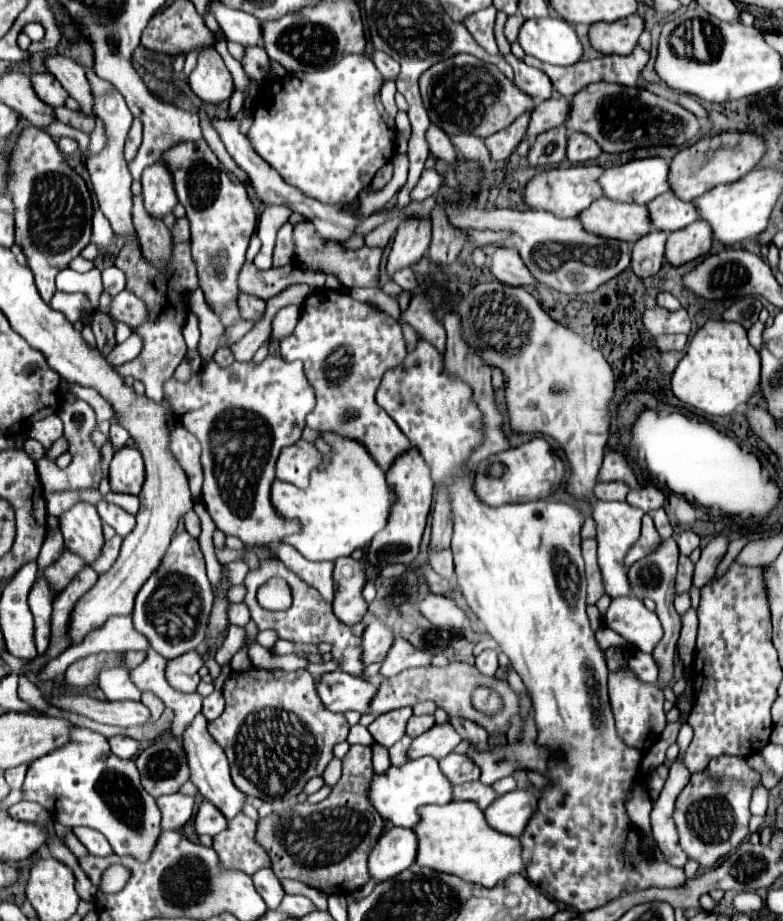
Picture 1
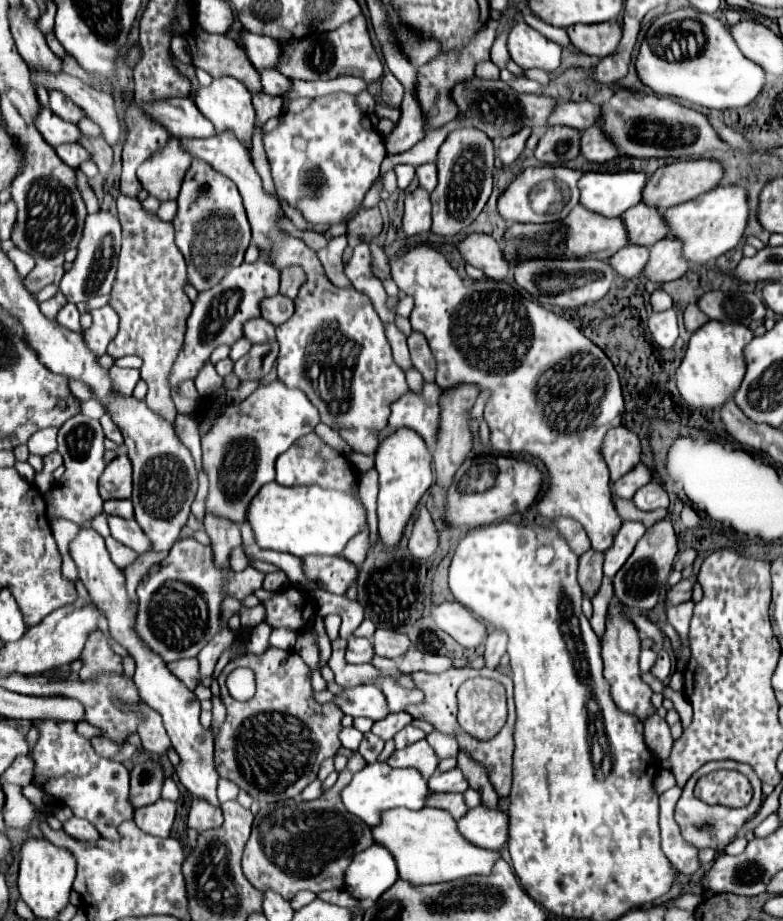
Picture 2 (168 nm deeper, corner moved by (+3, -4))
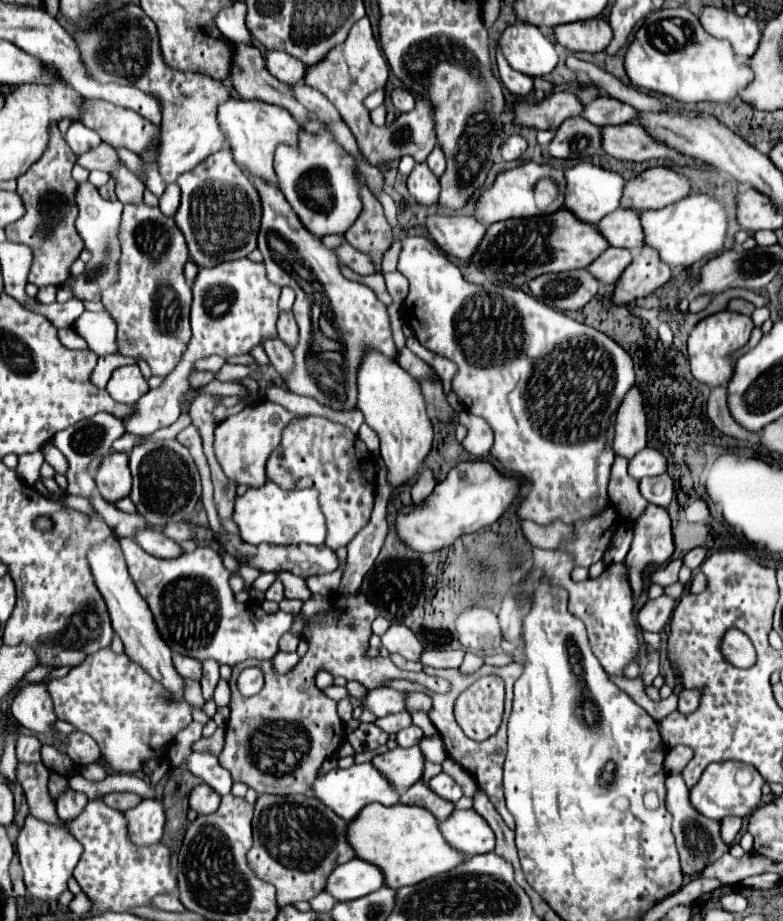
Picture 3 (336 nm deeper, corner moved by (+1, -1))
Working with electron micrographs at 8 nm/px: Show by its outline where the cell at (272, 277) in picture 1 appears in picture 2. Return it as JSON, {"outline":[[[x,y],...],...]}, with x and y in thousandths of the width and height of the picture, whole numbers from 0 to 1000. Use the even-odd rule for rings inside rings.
{"outline":[[[359,318],[336,325],[333,329],[333,344],[346,349],[351,355],[364,351],[374,342],[374,327],[369,322],[361,322]]]}

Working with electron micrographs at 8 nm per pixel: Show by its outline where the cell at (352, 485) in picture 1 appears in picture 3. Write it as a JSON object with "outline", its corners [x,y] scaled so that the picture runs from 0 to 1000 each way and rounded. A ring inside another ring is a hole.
{"outline":[[[341,523],[333,530],[318,530],[310,539],[300,541],[295,565],[305,573],[305,582],[318,591],[413,591],[415,562],[407,552],[402,532],[359,532],[354,526]]]}

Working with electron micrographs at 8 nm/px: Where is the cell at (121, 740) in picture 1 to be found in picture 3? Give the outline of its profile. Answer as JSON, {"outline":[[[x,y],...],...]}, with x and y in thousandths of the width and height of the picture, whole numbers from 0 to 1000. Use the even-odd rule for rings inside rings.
{"outline":[[[91,795],[91,797],[86,797],[86,801],[80,803],[80,808],[86,812],[86,821],[93,827],[103,830],[103,832],[124,827],[126,821],[129,821],[124,806],[116,799],[106,797],[106,795]]]}

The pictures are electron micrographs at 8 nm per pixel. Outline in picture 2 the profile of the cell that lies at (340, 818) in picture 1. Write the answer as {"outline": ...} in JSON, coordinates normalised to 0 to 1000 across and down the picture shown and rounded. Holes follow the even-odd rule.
{"outline":[[[448,818],[443,833],[433,839],[430,850],[402,870],[367,868],[333,876],[323,891],[323,904],[313,917],[310,946],[328,965],[349,965],[367,978],[384,965],[410,970],[438,963],[438,948],[448,933],[476,917],[476,904],[469,894],[453,889],[436,870],[436,859],[448,844],[466,833],[458,818]]]}

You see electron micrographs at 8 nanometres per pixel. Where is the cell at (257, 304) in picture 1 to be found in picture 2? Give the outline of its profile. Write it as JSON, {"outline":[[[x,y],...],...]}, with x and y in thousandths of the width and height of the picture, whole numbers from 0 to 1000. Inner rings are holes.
{"outline":[[[336,344],[333,346],[318,346],[310,353],[310,364],[321,372],[338,372],[338,370],[351,366],[351,355],[346,351],[341,351]]]}

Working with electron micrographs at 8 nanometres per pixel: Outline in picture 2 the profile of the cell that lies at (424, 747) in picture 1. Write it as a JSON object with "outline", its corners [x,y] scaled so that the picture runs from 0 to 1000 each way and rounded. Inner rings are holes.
{"outline":[[[538,802],[527,809],[507,813],[494,828],[499,833],[530,833],[540,839],[540,844],[548,846],[561,831],[561,822],[558,822],[556,813],[543,802]]]}

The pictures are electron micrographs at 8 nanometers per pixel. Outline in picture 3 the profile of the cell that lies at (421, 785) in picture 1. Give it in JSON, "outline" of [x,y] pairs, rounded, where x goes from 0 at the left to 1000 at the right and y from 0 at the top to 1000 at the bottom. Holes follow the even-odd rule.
{"outline":[[[471,827],[469,830],[451,830],[443,836],[425,834],[410,843],[405,843],[397,858],[400,858],[400,866],[410,869],[410,873],[415,873],[425,882],[430,882],[430,886],[436,886],[443,893],[451,890],[458,884],[458,879],[474,871],[484,871],[492,875],[510,871],[510,860]]]}

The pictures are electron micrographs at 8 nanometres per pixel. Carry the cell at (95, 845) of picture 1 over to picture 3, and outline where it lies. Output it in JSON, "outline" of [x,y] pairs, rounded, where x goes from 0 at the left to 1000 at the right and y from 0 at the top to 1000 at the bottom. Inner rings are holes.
{"outline":[[[88,853],[70,866],[70,875],[73,875],[73,886],[80,890],[80,893],[91,893],[96,890],[103,879],[109,877],[111,873],[111,864],[106,860],[96,860],[91,858]]]}

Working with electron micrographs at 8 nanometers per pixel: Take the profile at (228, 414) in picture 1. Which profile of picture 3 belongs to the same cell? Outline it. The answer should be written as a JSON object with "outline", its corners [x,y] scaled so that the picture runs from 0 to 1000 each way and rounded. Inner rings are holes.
{"outline":[[[333,434],[331,439],[310,443],[303,452],[292,452],[287,458],[282,458],[275,465],[275,493],[285,512],[303,526],[315,526],[321,530],[336,528],[341,523],[338,502],[344,493],[356,484],[359,469],[374,454],[382,452],[372,450],[356,439]]]}

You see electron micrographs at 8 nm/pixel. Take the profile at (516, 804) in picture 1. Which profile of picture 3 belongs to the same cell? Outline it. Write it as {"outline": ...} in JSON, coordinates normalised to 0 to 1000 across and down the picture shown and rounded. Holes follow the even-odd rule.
{"outline":[[[604,877],[581,879],[571,890],[561,893],[561,899],[571,916],[594,929],[627,925],[632,919],[630,901]]]}

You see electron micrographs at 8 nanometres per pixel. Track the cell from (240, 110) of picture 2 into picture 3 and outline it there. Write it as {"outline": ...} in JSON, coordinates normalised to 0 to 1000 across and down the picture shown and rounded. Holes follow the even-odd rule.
{"outline":[[[298,106],[280,115],[280,135],[290,145],[290,154],[298,163],[300,176],[310,180],[321,191],[328,191],[356,204],[356,195],[349,185],[349,169],[354,156],[379,156],[382,135],[374,130],[374,126],[356,115]]]}

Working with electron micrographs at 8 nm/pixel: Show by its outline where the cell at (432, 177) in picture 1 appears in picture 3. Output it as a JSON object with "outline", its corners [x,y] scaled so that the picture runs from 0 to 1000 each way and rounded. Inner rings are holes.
{"outline":[[[563,159],[553,161],[553,165],[545,172],[545,178],[556,187],[556,191],[563,191],[568,187],[568,167],[563,165]]]}

